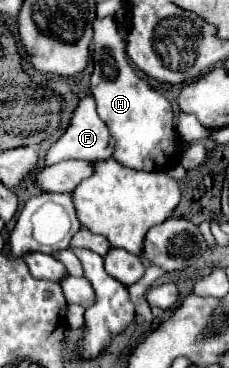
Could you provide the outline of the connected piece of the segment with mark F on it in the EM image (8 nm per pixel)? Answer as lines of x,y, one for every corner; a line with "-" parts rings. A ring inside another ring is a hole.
90,95
82,97
78,107
72,113
72,119
64,131
64,135
46,151
44,155
44,165
56,165
60,161
68,161
68,159
76,159
76,161
94,161
94,159
108,159
112,157
112,149
114,149
114,141
110,137
108,127
104,125
104,121
98,117
96,113
96,105
94,99

